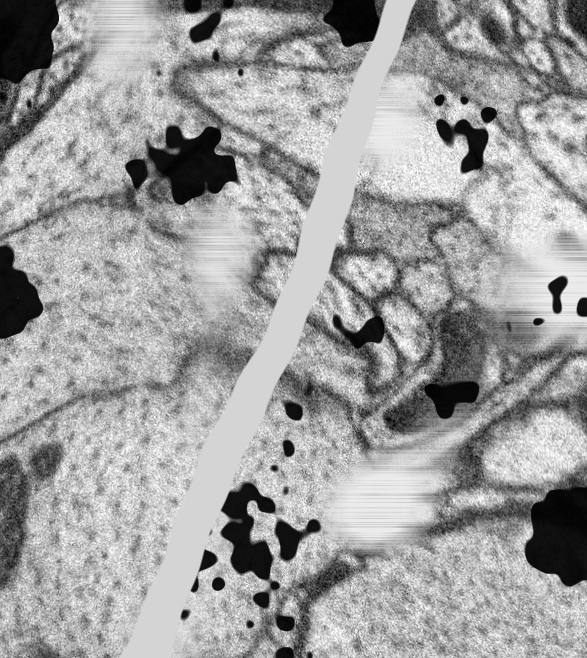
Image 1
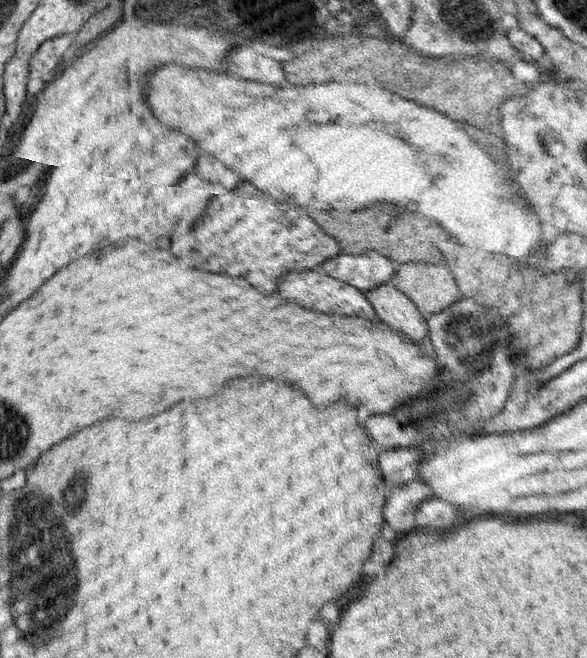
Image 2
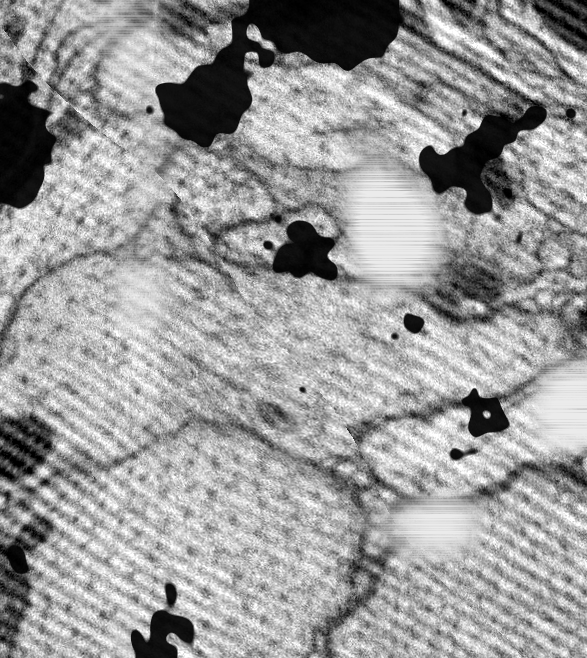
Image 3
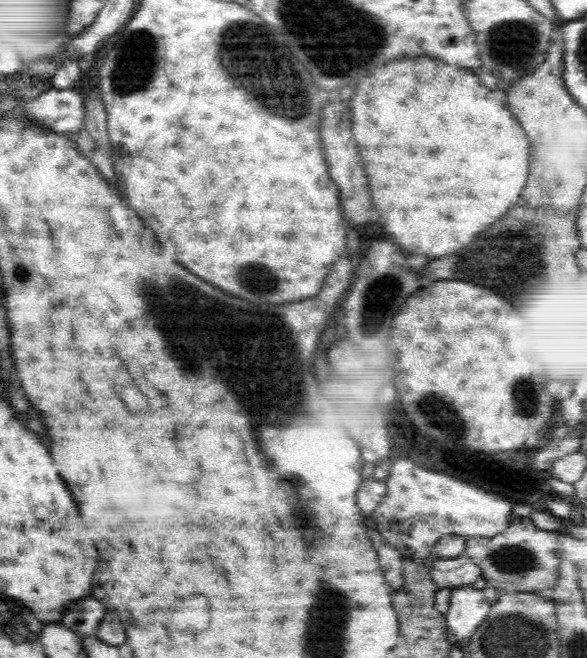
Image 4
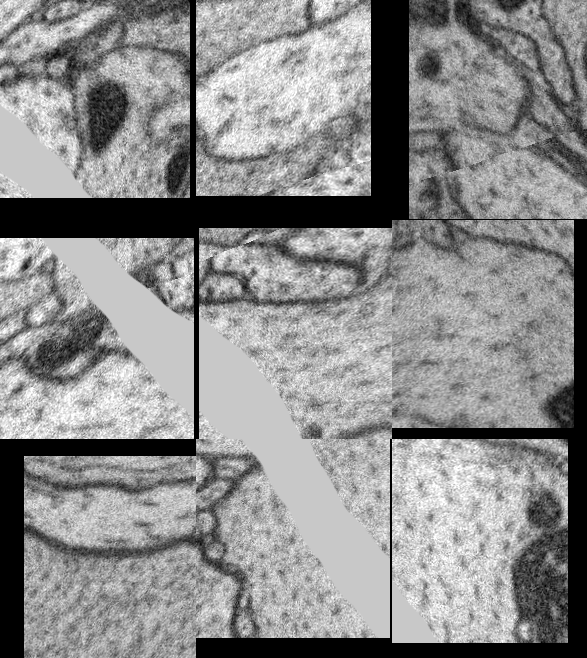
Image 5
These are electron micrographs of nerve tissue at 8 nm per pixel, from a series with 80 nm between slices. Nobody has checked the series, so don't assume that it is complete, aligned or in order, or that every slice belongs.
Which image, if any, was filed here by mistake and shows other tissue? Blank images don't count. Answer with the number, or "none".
4

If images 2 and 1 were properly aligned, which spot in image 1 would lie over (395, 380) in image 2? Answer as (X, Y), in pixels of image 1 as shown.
(388, 390)

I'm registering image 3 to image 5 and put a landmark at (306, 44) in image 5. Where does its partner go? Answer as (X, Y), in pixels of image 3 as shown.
(270, 78)

